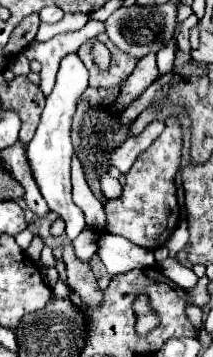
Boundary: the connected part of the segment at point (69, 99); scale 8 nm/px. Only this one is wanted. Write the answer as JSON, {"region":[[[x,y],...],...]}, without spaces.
{"region":[[[76,53],[66,55],[60,61],[56,85],[54,85],[52,93],[46,97],[46,107],[44,107],[38,131],[26,147],[26,159],[30,163],[32,177],[34,177],[36,185],[40,187],[40,193],[46,199],[50,211],[56,211],[66,221],[66,237],[70,241],[74,241],[86,227],[84,211],[78,209],[72,201],[72,183],[70,183],[70,157],[74,153],[72,119],[74,119],[76,107],[78,107],[86,87],[88,87],[88,69],[84,67],[84,63],[80,61],[80,57]]]}

